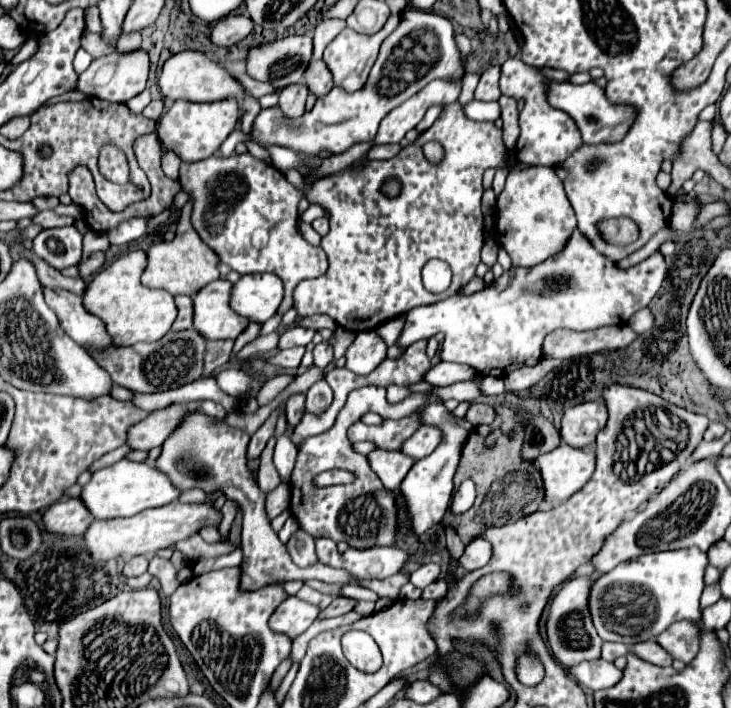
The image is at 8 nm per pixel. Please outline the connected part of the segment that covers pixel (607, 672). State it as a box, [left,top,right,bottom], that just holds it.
[569,658,621,690]

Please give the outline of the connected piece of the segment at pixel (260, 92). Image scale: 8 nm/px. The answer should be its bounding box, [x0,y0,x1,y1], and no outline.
[236,74,275,98]

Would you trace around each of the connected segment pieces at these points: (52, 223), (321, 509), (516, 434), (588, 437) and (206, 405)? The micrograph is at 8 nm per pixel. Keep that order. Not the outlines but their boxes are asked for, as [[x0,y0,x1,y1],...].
[[31,210,73,228],[291,386,427,550],[443,404,545,544],[561,402,609,446],[201,400,225,418]]

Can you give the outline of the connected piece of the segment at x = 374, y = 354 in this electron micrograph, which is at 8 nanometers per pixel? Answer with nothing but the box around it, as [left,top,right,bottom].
[345,330,387,374]

